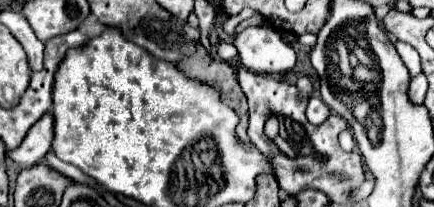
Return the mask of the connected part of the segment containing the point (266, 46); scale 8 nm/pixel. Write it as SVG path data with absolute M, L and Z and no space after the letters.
M250 26L236 36L240 64L258 74L278 74L294 68L296 54L270 26Z

